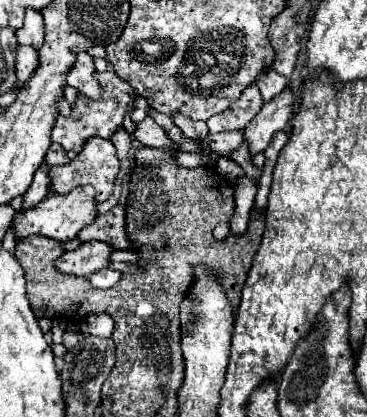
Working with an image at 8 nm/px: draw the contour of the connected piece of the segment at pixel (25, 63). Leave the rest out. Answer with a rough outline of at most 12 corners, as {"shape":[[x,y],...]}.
{"shape":[[17,45],[17,79],[27,83],[37,67],[37,51]]}

